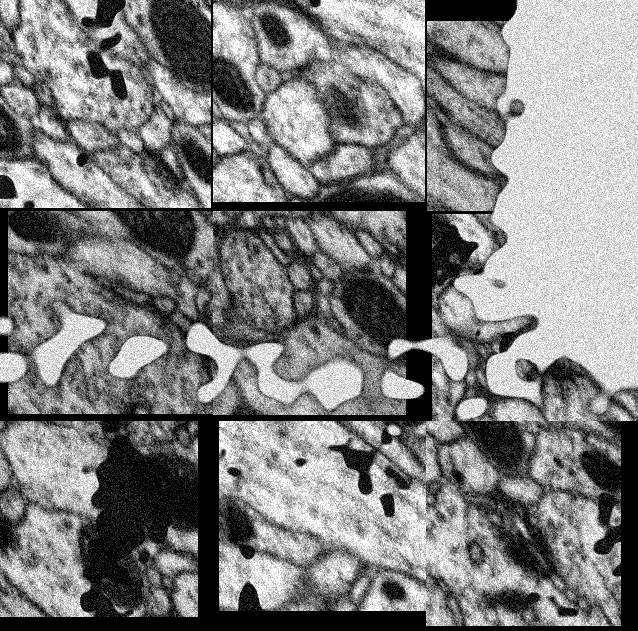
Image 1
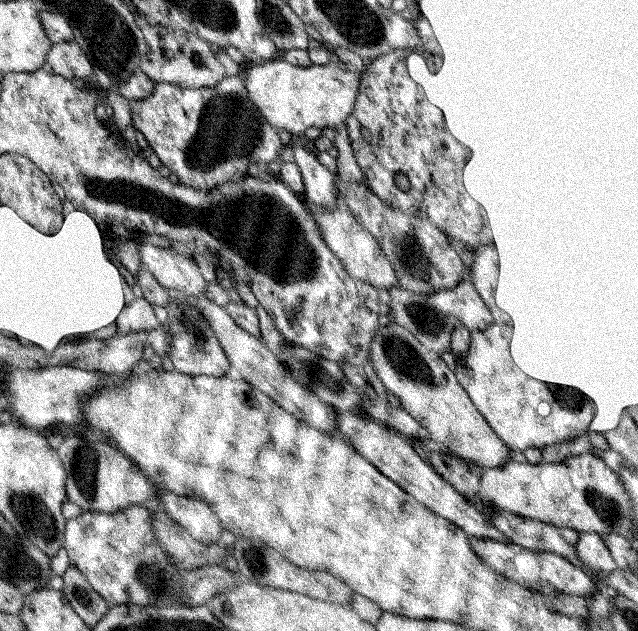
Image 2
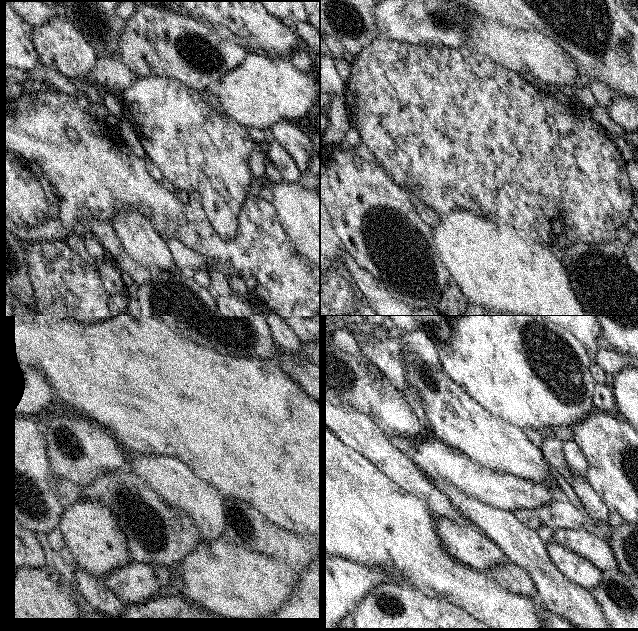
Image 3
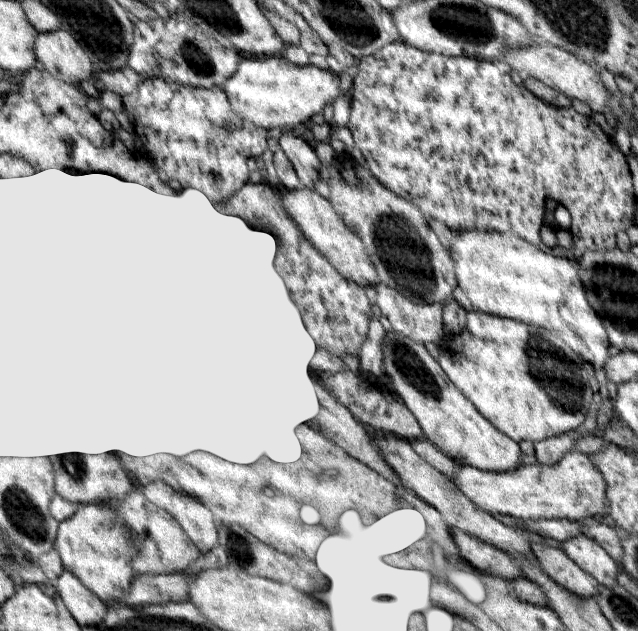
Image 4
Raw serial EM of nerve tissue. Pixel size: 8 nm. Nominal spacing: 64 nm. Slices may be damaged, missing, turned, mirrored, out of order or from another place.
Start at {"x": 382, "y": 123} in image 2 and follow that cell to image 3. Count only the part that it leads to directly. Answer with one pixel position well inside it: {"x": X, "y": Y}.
{"x": 461, "y": 132}

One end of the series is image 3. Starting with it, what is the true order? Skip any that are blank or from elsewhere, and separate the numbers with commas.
3, 1, 4, 2

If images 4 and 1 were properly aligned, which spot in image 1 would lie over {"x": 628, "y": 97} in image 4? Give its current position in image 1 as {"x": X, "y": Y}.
{"x": 210, "y": 300}

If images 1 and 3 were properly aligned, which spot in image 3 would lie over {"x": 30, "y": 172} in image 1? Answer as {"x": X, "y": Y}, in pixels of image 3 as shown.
{"x": 260, "y": 372}

